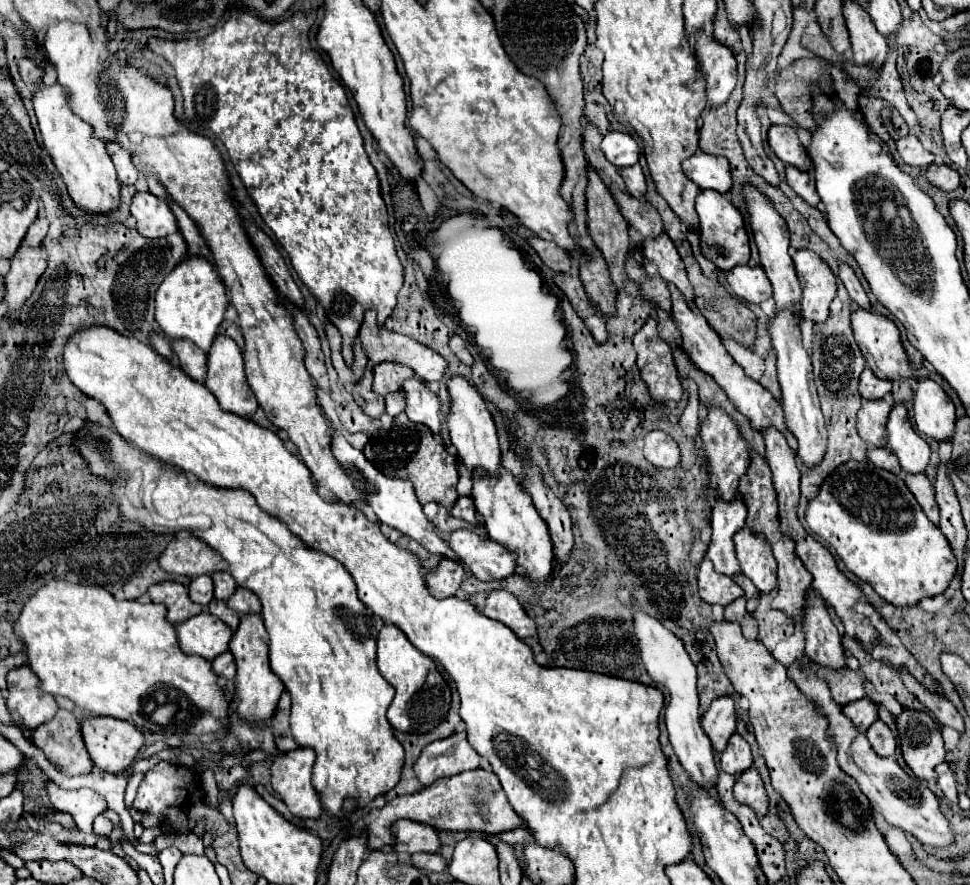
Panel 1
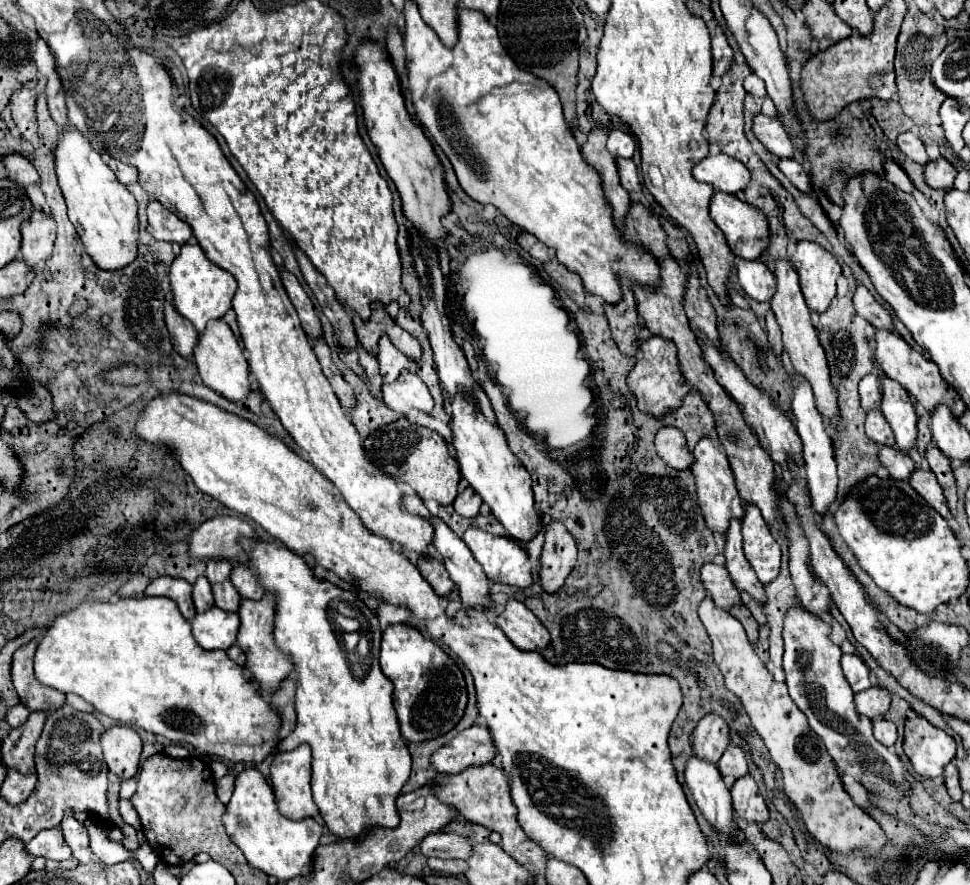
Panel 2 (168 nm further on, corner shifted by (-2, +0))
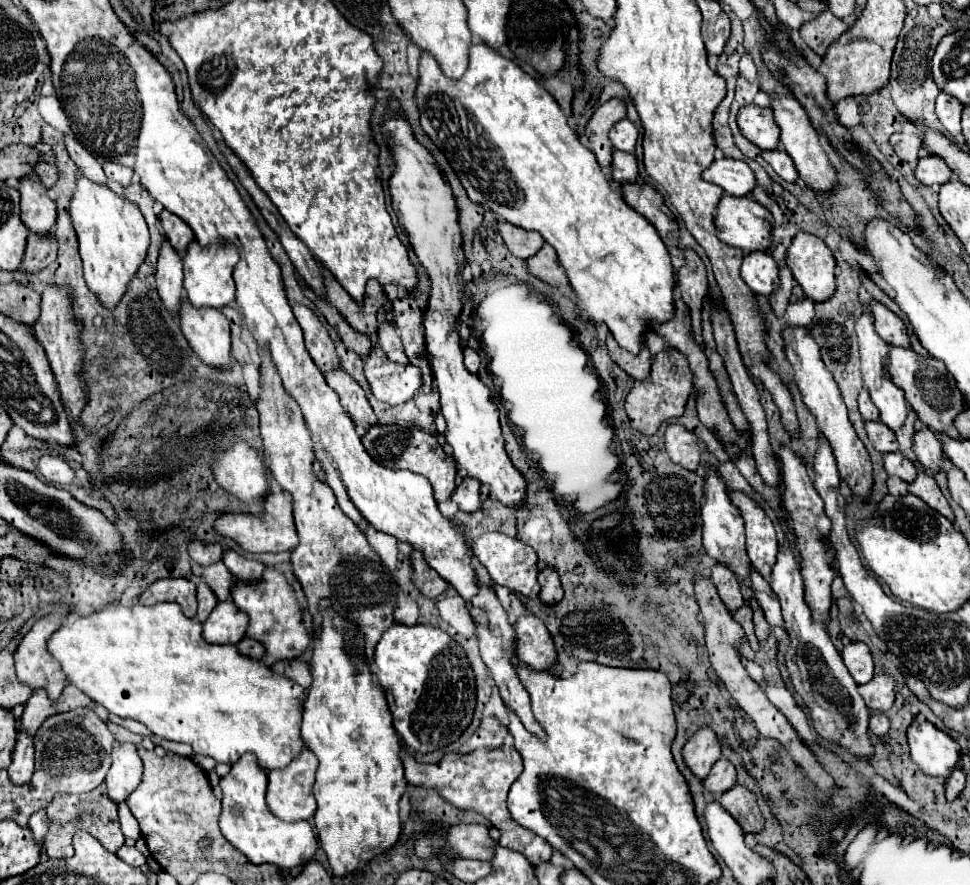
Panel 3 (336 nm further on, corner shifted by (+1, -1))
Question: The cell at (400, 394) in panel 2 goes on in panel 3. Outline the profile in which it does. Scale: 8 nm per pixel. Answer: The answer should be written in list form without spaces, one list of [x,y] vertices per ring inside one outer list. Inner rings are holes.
[[[376,344],[364,360],[364,372],[372,394],[390,406],[412,400],[422,388],[420,370],[416,366],[392,366],[392,362],[384,362],[384,352]]]

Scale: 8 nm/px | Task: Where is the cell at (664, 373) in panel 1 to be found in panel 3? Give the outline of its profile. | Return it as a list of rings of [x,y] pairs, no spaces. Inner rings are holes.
[[[674,348],[662,350],[654,356],[648,380],[636,380],[626,396],[626,414],[630,418],[630,424],[642,434],[654,434],[662,422],[666,422],[668,418],[678,418],[684,412],[686,400],[692,390],[692,374],[686,358]]]

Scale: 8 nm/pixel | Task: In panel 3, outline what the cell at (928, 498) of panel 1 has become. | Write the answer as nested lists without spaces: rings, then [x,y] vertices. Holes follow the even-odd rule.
[[[920,472],[920,474],[914,478],[914,482],[910,482],[908,490],[910,490],[914,496],[922,498],[930,508],[934,508],[936,512],[940,512],[940,514],[946,516],[948,520],[954,520],[954,514],[952,514],[946,498],[944,498],[944,494],[942,494],[942,490],[938,488],[936,480],[934,480],[930,474]]]

